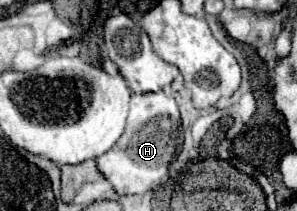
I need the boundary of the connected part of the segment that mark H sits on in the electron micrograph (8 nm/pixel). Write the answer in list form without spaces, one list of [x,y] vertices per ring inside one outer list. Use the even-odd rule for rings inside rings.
[[[160,93],[132,95],[126,131],[118,143],[96,159],[102,175],[112,183],[118,195],[152,191],[168,173],[168,165],[176,159],[182,141],[182,123],[174,97]]]

